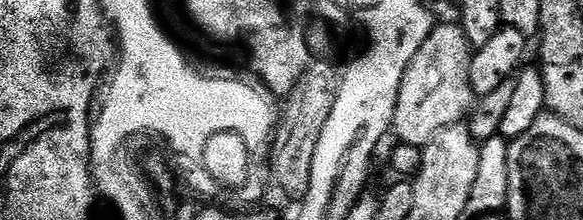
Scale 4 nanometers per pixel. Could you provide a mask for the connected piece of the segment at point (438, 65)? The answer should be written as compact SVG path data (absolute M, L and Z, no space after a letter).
M458 23L434 25L405 69L397 90L391 130L400 143L423 148L435 132L458 125L466 117L473 98L468 82L468 52L463 28Z

